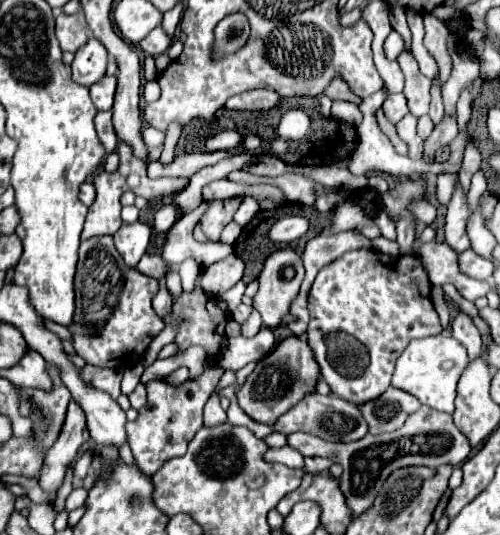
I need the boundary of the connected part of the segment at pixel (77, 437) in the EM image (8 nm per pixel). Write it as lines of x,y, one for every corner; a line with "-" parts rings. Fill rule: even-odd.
70,399
62,433
54,443
52,451
48,451
46,465
38,477
38,483
44,491
56,491
62,485
66,467
78,459
78,447
88,439
90,435
88,435
84,411
78,403
74,403
74,399

